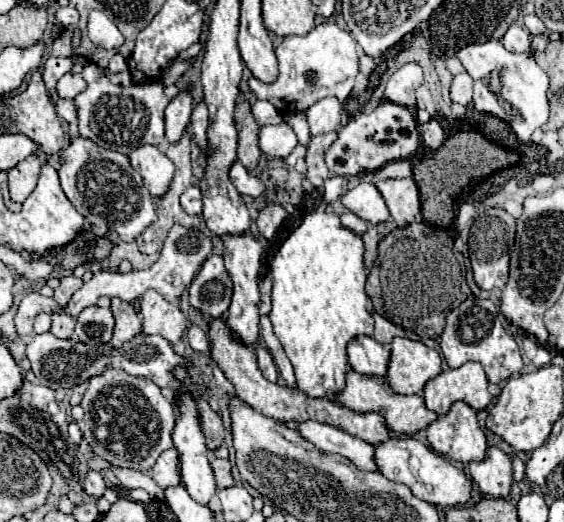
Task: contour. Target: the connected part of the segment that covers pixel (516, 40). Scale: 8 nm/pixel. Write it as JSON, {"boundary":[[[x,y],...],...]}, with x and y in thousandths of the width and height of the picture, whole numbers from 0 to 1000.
{"boundary":[[[910,44],[899,63],[888,71],[888,82],[895,86],[895,94],[910,98],[910,102],[927,102],[941,94],[941,67],[938,56],[931,56],[920,44]]]}

